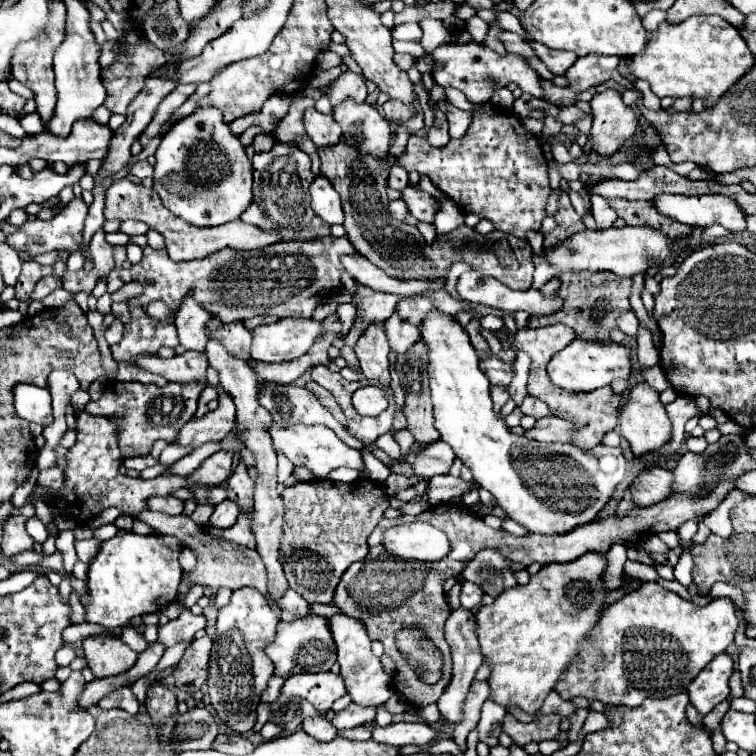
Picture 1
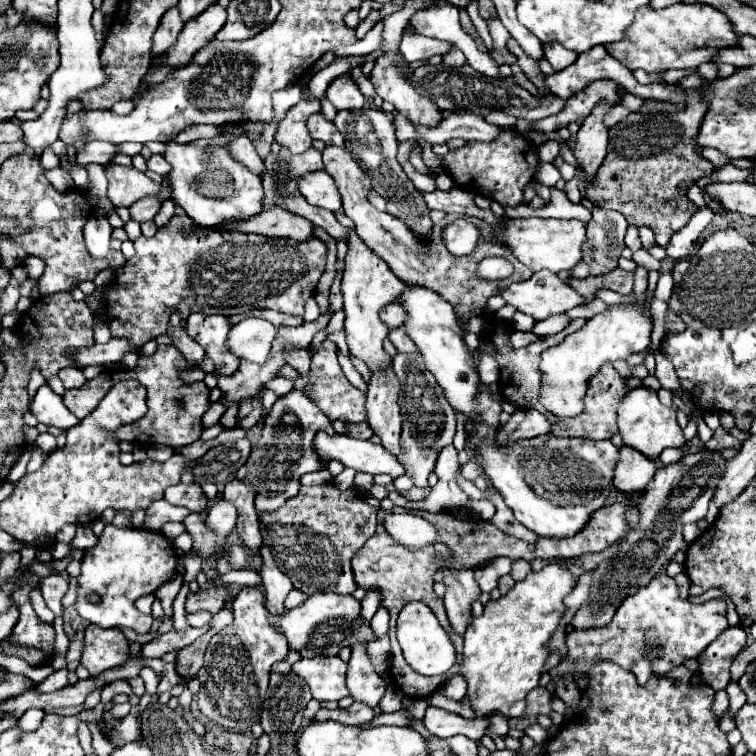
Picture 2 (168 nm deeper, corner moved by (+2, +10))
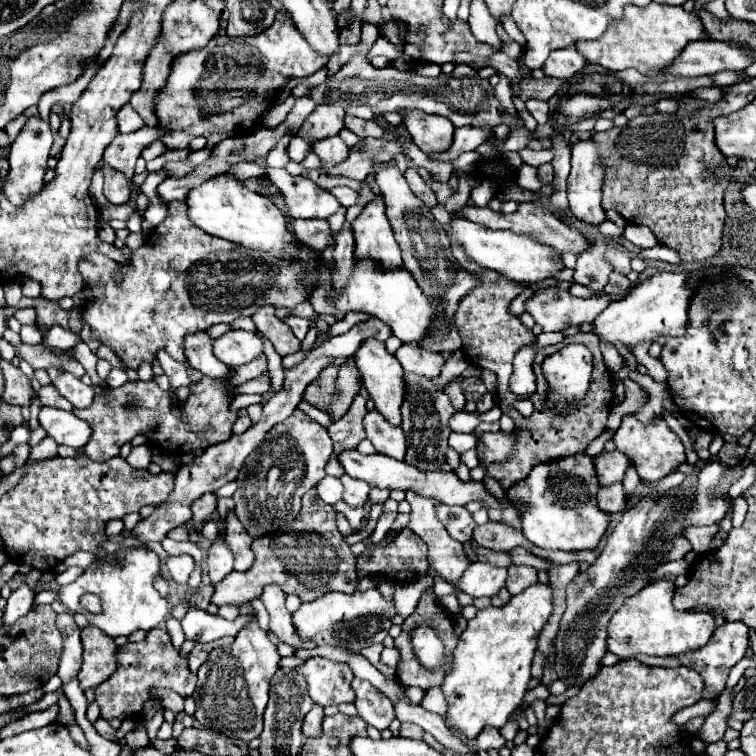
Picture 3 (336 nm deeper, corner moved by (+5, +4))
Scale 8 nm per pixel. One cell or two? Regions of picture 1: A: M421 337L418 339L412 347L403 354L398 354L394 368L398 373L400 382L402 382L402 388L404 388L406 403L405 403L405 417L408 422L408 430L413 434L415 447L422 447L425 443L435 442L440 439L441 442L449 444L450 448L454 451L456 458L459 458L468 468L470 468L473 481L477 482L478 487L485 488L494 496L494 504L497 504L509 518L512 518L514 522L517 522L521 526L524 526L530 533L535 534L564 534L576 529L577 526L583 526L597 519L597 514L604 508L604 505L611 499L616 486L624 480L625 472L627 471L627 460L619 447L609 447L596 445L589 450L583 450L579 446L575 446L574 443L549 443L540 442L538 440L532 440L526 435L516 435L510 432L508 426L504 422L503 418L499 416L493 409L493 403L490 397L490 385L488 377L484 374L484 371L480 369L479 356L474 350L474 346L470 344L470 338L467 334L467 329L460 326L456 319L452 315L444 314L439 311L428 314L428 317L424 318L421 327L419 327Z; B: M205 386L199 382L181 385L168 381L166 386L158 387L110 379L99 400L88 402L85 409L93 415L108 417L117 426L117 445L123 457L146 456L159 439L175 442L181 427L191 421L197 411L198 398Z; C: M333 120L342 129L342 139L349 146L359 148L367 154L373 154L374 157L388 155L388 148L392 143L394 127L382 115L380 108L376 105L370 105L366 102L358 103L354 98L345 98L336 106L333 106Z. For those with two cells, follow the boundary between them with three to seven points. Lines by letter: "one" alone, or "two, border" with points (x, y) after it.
A: two, border (421, 337), (428, 349), (426, 372), (432, 405), (432, 422), (439, 438)
B: one
C: one

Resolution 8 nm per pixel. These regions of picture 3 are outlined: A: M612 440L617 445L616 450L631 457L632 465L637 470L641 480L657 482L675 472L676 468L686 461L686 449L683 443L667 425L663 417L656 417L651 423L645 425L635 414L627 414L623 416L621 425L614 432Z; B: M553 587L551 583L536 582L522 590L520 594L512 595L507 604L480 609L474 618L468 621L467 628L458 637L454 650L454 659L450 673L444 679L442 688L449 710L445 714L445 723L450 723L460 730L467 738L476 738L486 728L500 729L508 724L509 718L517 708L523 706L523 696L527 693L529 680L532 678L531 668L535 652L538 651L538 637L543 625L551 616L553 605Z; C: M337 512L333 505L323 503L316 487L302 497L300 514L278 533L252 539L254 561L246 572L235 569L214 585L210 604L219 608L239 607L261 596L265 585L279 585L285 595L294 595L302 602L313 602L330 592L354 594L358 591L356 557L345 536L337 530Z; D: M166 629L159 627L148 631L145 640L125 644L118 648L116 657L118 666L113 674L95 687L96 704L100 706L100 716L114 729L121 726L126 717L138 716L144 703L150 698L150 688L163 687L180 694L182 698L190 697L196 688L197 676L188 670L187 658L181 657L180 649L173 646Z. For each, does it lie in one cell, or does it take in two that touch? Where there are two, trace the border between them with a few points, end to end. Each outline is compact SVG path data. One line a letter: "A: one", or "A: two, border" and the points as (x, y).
A: one
B: one
C: one
D: one

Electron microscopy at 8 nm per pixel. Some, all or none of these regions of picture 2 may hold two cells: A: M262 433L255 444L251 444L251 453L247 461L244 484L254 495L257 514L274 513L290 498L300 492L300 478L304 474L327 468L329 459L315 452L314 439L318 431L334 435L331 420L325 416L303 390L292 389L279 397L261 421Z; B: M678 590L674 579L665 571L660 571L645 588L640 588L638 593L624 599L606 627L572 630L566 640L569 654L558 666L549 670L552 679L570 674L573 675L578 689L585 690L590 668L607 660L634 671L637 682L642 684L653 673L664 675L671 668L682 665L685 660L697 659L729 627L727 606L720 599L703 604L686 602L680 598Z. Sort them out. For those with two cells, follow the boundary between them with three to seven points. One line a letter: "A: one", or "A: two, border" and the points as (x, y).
A: one
B: one

